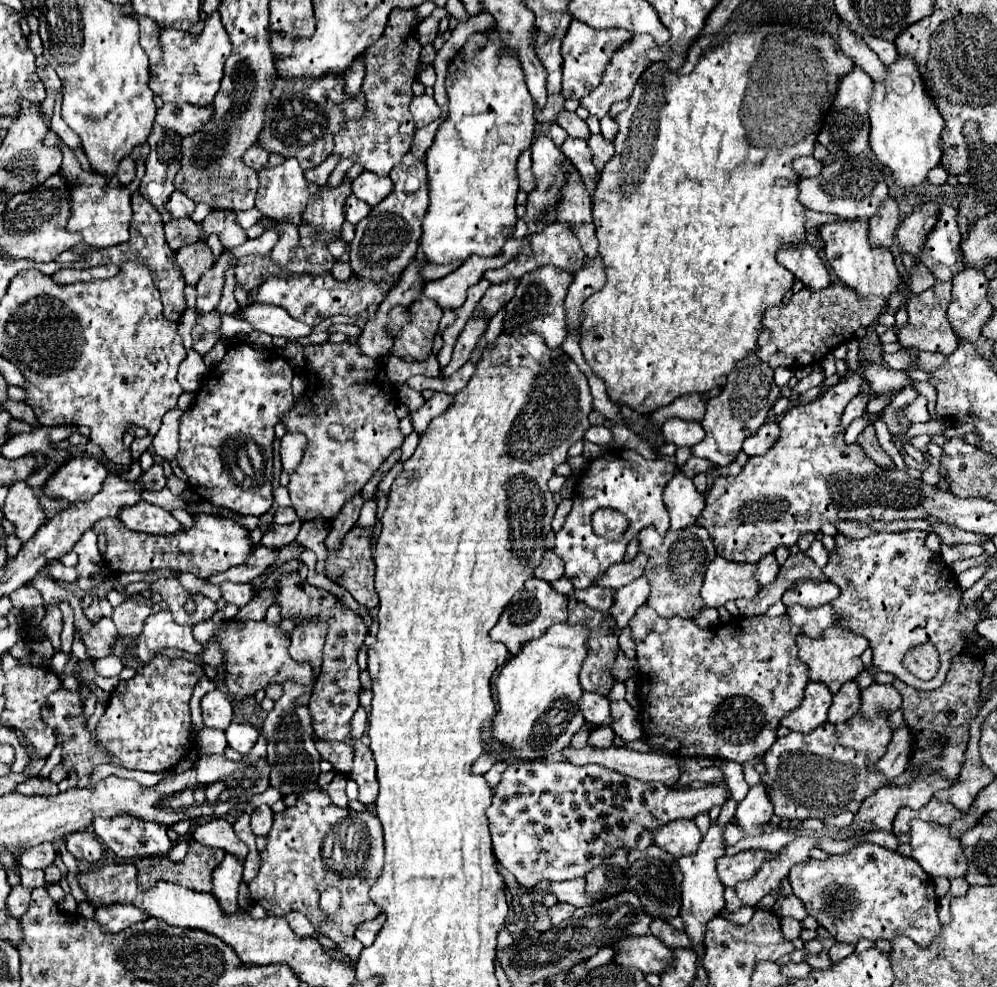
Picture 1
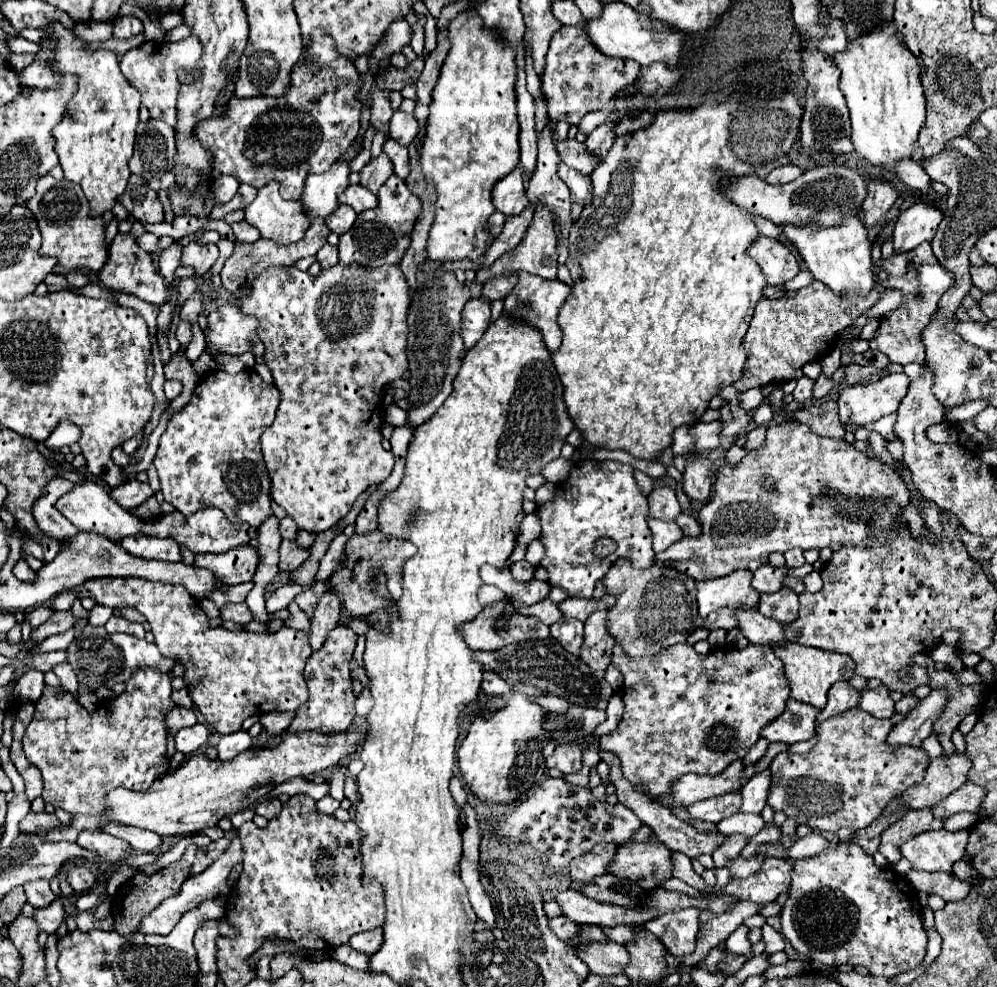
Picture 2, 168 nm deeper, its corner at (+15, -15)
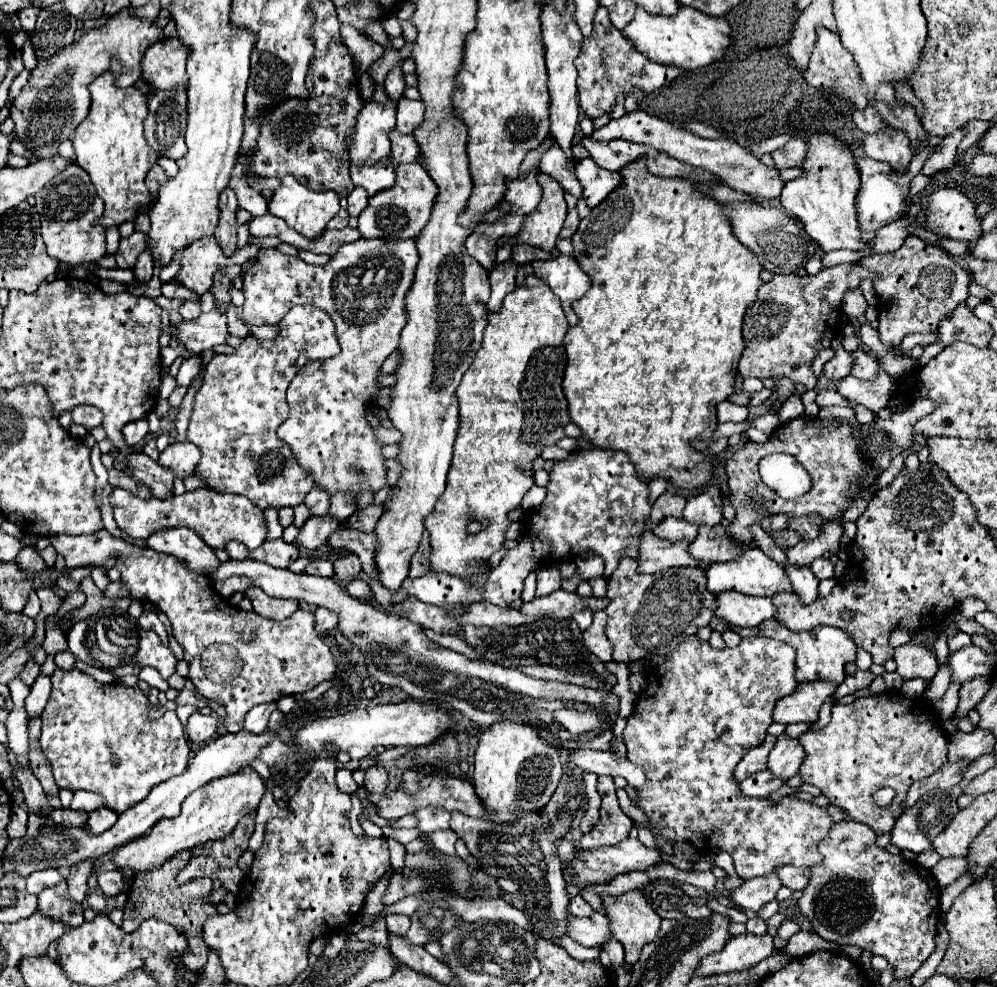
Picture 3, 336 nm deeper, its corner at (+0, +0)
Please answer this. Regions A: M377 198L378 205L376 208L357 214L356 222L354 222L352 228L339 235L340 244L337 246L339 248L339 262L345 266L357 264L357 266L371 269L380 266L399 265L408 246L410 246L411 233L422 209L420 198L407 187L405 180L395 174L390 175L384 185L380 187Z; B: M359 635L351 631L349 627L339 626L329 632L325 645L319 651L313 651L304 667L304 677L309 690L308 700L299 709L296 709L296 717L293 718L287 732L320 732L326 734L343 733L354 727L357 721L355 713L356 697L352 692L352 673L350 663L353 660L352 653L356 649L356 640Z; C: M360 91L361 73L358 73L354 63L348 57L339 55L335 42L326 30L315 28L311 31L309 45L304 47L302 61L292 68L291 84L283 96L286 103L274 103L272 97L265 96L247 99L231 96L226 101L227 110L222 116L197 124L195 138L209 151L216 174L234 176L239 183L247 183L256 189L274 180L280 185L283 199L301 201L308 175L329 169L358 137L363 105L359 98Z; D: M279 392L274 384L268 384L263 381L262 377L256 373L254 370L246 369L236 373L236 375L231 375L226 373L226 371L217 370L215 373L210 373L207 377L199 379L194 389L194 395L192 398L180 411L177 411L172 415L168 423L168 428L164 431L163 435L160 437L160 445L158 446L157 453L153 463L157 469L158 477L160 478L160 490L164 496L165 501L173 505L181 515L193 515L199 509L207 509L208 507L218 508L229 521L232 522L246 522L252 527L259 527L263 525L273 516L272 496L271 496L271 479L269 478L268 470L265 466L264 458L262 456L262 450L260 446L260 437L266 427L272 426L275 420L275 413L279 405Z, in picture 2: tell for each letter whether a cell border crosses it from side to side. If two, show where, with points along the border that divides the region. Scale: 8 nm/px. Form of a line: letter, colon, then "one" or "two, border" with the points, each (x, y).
A: one
B: one
C: one
D: one

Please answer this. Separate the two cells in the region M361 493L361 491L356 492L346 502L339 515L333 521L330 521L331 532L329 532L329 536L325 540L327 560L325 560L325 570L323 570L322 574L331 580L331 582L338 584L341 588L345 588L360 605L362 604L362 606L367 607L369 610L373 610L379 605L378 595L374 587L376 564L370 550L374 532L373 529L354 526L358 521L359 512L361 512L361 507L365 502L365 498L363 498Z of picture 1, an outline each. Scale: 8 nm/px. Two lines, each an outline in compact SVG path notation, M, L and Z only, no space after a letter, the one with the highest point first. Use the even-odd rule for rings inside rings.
M361 491L356 492L356 494L346 502L344 508L339 512L339 515L337 515L333 521L330 521L331 532L329 532L329 536L327 536L325 540L325 546L328 550L335 550L347 532L354 528L354 525L357 523L359 512L361 512L361 507L365 502L365 498L363 498L363 494L361 493Z
M354 526L346 536L343 537L340 545L335 550L327 549L327 560L325 560L324 576L331 582L345 588L354 600L362 606L373 610L379 605L379 599L374 587L374 576L376 574L376 564L374 563L373 554L371 553L373 529L366 529Z

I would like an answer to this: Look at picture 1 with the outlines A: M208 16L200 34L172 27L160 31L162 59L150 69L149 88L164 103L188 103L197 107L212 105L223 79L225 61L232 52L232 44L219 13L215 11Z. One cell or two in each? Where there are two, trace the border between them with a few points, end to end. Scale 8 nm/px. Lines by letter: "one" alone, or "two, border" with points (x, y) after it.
A: one

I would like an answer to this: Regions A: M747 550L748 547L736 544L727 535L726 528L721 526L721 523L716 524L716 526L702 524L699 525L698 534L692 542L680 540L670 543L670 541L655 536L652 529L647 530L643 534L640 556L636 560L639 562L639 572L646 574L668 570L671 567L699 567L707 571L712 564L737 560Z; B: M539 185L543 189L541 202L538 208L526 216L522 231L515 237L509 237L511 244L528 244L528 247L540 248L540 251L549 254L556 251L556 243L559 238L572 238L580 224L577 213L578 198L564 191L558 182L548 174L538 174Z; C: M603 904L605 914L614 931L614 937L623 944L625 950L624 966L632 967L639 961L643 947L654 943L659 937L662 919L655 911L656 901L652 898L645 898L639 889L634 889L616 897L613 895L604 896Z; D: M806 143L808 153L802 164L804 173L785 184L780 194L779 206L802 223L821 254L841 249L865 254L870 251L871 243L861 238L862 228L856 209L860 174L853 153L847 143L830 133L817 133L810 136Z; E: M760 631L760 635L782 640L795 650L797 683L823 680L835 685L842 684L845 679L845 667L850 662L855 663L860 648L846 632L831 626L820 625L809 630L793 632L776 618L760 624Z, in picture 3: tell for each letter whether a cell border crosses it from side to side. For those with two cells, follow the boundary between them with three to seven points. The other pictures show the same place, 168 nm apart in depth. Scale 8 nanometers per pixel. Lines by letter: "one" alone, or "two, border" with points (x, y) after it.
A: two, border (691, 542), (688, 546), (688, 551), (699, 562), (699, 566)
B: two, border (564, 191), (563, 197), (567, 210), (563, 225), (558, 233), (560, 237)
C: one
D: one
E: one

